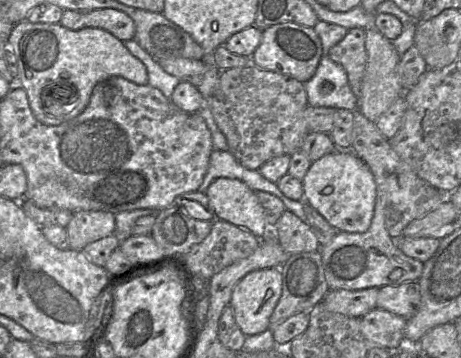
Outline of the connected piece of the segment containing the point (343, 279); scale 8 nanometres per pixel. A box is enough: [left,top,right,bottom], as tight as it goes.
[320,193,423,290]

